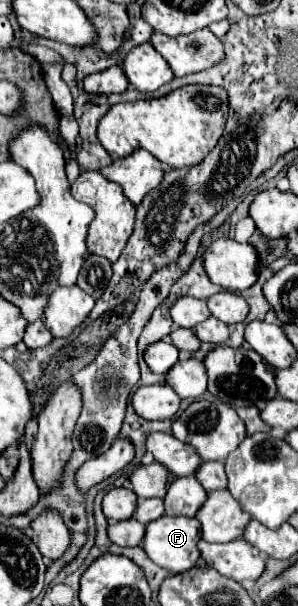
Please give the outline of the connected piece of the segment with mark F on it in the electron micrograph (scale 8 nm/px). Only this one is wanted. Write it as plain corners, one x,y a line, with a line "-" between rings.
160,517
158,521
148,523
146,527
146,537
142,541
142,549
148,553
148,557
164,567
170,573
184,573
192,567
196,567
198,559
200,559
200,551
198,551
198,541
200,541
200,523
196,519
190,517

